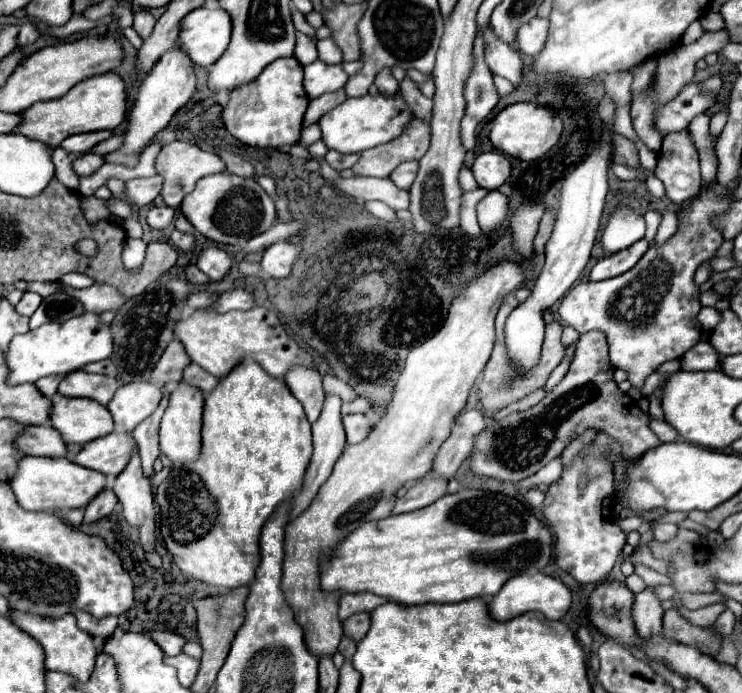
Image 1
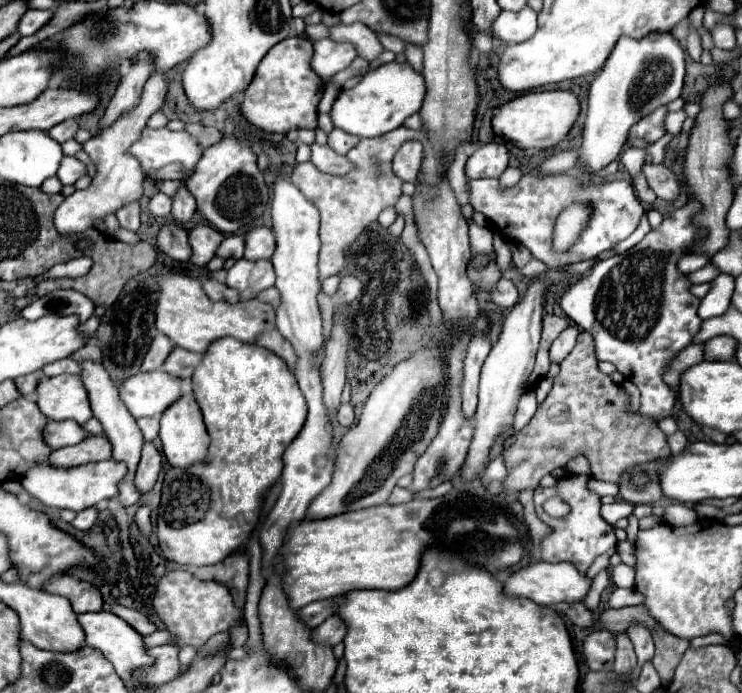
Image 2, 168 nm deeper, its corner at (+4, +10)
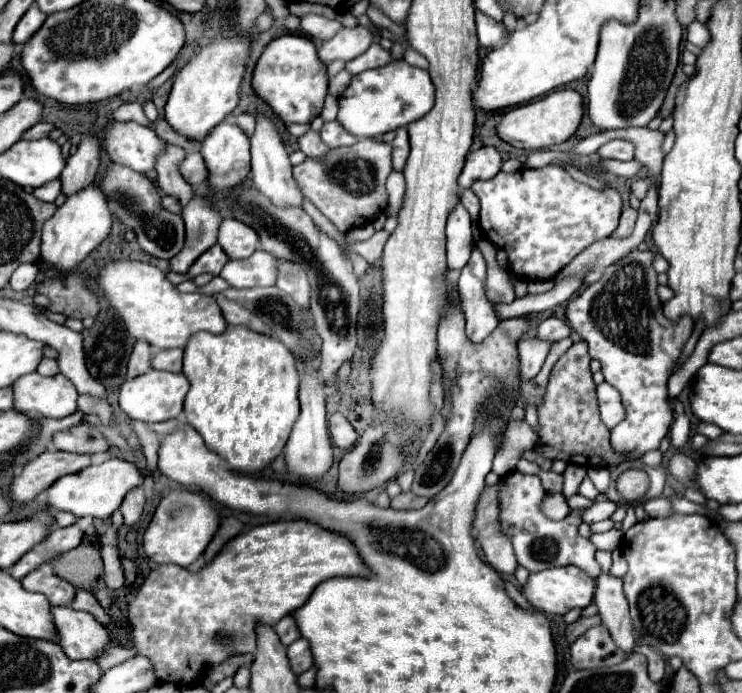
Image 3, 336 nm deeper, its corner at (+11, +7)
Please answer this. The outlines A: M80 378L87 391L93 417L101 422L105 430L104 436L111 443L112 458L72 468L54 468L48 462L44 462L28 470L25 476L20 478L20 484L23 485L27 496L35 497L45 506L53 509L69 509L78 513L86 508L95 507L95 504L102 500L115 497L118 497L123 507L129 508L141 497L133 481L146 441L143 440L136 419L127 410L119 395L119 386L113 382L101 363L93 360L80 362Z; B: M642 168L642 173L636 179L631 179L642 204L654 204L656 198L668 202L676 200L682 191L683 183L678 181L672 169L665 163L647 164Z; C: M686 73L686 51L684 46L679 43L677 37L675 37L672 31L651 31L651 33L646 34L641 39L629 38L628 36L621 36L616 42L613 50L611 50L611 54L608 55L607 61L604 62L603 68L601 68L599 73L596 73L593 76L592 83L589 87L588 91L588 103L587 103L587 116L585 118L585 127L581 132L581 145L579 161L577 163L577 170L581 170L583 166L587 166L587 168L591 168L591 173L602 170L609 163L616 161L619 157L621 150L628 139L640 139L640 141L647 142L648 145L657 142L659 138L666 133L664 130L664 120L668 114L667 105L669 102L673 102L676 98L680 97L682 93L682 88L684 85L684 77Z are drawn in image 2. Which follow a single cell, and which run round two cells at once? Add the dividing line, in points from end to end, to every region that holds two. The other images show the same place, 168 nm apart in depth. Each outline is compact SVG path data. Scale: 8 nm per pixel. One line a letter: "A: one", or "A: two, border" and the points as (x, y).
A: two, border (112, 456), (114, 459), (121, 461), (127, 468), (125, 476), (119, 482), (118, 497)
B: two, border (642, 172), (648, 187), (657, 197)
C: two, border (666, 106), (660, 106), (643, 116), (629, 130), (628, 138)

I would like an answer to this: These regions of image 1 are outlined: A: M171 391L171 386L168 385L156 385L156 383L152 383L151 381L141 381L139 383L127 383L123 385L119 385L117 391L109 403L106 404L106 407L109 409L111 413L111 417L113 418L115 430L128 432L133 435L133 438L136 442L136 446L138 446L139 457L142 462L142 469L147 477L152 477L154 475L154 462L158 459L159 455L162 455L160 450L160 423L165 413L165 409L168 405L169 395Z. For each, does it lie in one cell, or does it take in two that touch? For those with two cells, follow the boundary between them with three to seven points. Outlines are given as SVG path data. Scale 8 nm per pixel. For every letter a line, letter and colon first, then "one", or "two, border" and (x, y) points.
A: two, border (160, 385), (161, 395), (156, 408), (131, 432)

